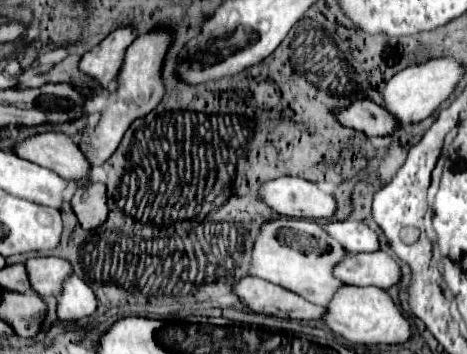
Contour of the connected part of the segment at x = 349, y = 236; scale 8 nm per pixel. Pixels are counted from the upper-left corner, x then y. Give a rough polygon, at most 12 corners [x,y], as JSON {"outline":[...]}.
{"outline":[[352,219],[322,223],[350,253],[378,249],[376,233]]}

